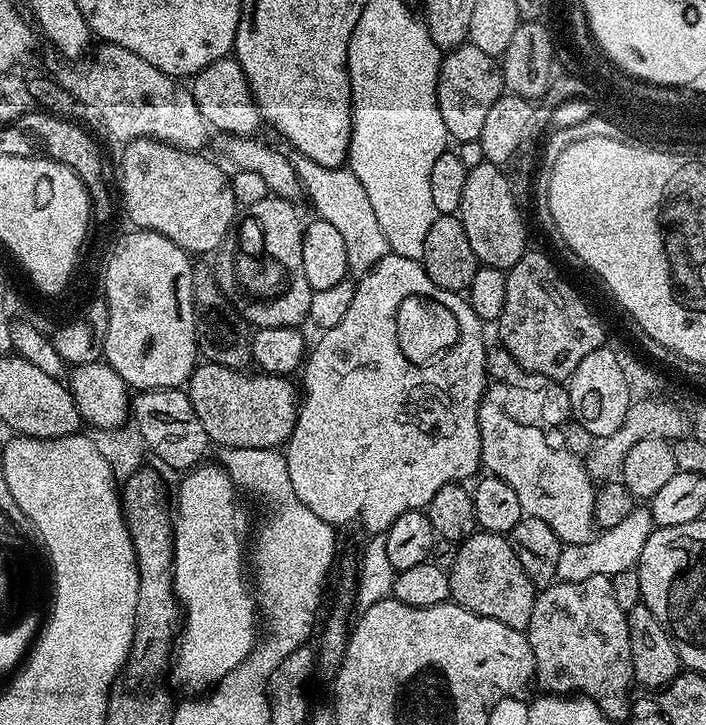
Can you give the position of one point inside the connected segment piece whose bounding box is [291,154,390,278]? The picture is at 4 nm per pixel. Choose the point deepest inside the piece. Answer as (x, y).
(336, 195)

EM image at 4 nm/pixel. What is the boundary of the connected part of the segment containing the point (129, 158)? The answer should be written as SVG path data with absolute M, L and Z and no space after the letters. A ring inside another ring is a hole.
M131 140L123 145L122 150L124 150L124 153L120 156L120 196L124 199L125 214L136 223L133 225L135 225L137 229L146 232L157 232L166 238L170 238L170 242L174 242L174 246L178 246L183 252L189 254L195 254L195 252L208 252L208 254L215 253L216 249L219 248L221 242L228 236L228 233L232 231L238 220L238 205L234 198L234 190L232 189L232 181L229 173L227 171L224 173L214 161L207 160L207 158L204 157L206 155L201 154L199 151L180 149L174 145L167 144L166 141L162 140Z

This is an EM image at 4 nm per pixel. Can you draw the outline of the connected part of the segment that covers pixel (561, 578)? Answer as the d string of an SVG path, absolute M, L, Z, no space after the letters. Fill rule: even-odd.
M633 506L630 514L626 514L626 518L618 522L618 526L603 529L599 534L593 535L591 540L581 544L564 544L558 554L556 580L562 584L586 582L586 578L611 578L622 570L635 568L642 558L642 546L646 546L646 538L650 538L653 527L651 507Z

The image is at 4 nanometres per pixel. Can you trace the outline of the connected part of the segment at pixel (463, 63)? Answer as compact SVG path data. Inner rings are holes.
M465 42L459 48L451 49L440 61L440 73L438 74L438 110L442 110L442 122L446 122L446 130L453 141L479 140L482 134L482 126L486 123L486 114L494 102L505 91L504 73L497 57L483 53L478 46Z

